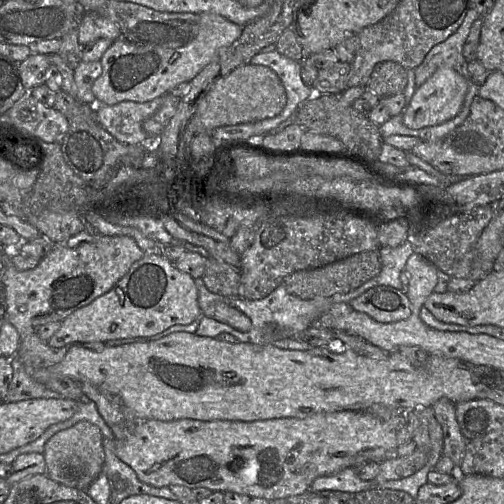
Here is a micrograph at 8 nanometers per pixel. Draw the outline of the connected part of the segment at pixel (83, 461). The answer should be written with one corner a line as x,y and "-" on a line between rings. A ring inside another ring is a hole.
80,421
57,432
45,444
46,474
50,477
71,473
71,475
77,475
78,478
80,478
80,474
83,474
95,480
103,471
105,461
103,439
99,427
88,421

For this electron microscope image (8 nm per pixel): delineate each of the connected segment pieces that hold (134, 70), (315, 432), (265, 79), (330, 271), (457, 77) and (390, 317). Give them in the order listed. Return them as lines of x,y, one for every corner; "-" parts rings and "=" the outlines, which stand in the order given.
201,13
199,29
186,46
169,49
156,45
140,45
124,38
113,41
100,62
102,73
94,81
92,92
100,104
115,105
123,101
147,102
168,94
182,83
191,82
219,51
231,45
243,28
215,13
=
339,411
339,412
331,412
331,413
315,413
307,418
286,417
286,418
276,418
276,419
257,420
257,421
230,421
230,420
201,421
195,419
161,421
157,419
150,419
147,421
137,422
137,425
133,433
131,433
126,439
117,439
115,444
115,454
121,461
129,465
135,471
140,481
155,487
169,487
170,485
183,485
189,487
190,489
204,487
210,489
211,491
221,491
221,492
231,491
238,494
244,494
244,495
248,495
250,498
280,499
292,495
300,495
306,493
310,489
311,484
317,477
332,475
348,467
356,467
356,458
364,450
372,449
372,448
383,448
387,451
395,451
397,447
399,447
401,444
411,439
412,439
411,434
407,428
407,413
406,413
406,426
404,426
399,430
392,429
385,422
383,422
382,420
380,420
379,418
375,417
374,415
370,414
367,411
=
247,64
218,78
200,101
194,117
210,134
218,127
274,118
284,110
286,103
286,90
279,76
269,67
=
379,249
377,251
365,251
321,268
294,272
284,279
282,285
285,286
288,293
303,300
328,298
355,290
368,280
376,277
381,272
381,268
=
441,66
419,87
403,111
403,124
410,129
434,126
454,118
461,110
469,80
448,66
=
391,286
371,288
351,300
349,305
380,323
405,320
412,312
407,295

